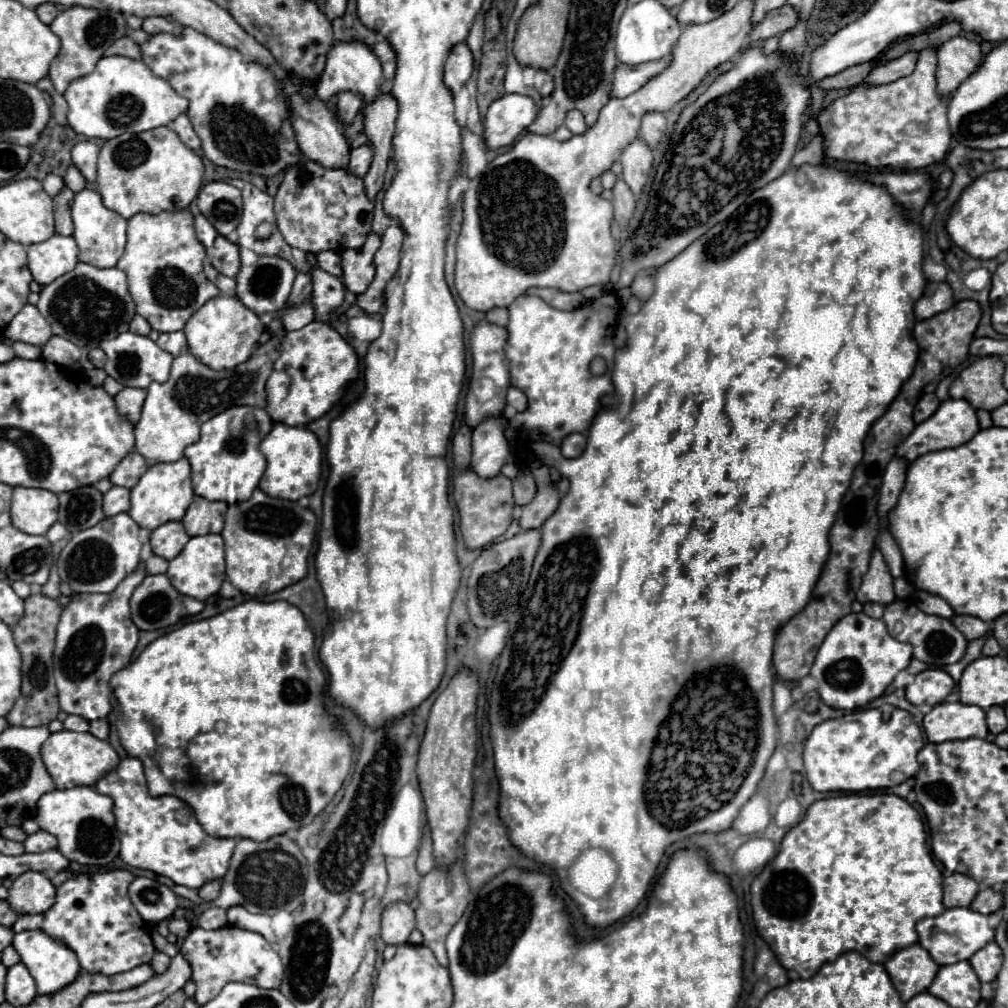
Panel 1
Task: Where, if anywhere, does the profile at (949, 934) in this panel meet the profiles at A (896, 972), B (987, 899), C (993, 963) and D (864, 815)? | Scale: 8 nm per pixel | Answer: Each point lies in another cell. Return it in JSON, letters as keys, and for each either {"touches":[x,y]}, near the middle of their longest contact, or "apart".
{"A":{"touches":[928,953]},"B":{"touches":[979,912]},"C":{"touches":[981,948]},"D":{"touches":[923,918]}}

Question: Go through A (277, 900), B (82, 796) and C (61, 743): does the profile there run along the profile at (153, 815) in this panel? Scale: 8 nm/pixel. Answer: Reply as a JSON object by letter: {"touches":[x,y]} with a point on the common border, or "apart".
{"A":{"touches":[230,859]},"B":{"touches":[114,816]},"C":{"touches":[106,773]}}

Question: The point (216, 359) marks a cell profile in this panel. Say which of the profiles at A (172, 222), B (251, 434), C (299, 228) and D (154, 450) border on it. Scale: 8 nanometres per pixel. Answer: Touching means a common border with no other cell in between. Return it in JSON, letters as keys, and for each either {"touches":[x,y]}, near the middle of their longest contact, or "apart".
{"A":{"touches":[199,308]},"B":"apart","C":"apart","D":{"touches":[224,369]}}

